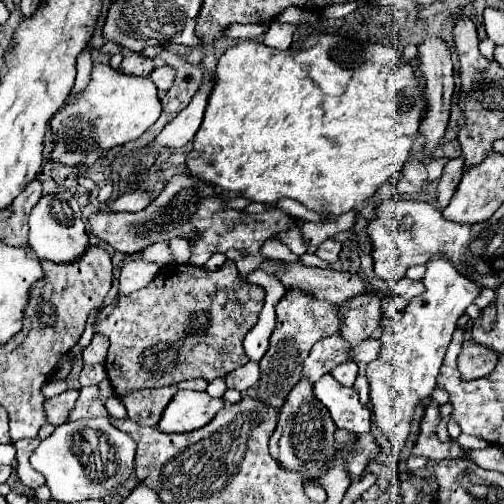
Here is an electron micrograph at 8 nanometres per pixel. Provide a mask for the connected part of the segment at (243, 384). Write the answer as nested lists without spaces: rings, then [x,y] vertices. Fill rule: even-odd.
[[[248,361],[244,367],[232,371],[227,375],[226,385],[228,388],[234,388],[238,391],[246,391],[260,379],[260,363]]]

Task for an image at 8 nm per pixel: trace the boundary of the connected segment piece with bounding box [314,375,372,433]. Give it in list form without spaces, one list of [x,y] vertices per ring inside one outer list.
[[[324,375],[314,383],[314,393],[318,401],[326,405],[338,429],[346,429],[350,433],[370,431],[372,413],[360,403],[354,387],[344,387],[334,377]]]

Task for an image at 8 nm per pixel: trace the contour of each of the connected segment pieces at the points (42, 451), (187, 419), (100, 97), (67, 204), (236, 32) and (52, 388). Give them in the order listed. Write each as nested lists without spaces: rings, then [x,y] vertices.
[[[98,417],[98,419],[68,421],[60,427],[56,427],[56,431],[48,439],[40,441],[38,451],[34,451],[30,457],[30,463],[36,471],[40,471],[46,477],[46,485],[48,485],[52,497],[62,503],[70,503],[70,501],[84,501],[84,499],[106,499],[106,497],[114,495],[116,489],[134,471],[134,453],[136,453],[134,439],[130,439],[130,435],[118,431],[106,417]]]
[[[178,391],[162,413],[158,429],[166,433],[182,433],[194,429],[178,427],[204,427],[214,419],[214,415],[224,407],[224,399],[214,399],[200,391]]]
[[[94,63],[90,83],[80,95],[72,95],[66,107],[60,107],[50,119],[54,145],[50,161],[58,165],[90,165],[90,159],[102,157],[104,151],[138,139],[158,117],[162,105],[156,87],[148,77],[126,75],[108,63]]]
[[[52,193],[44,195],[30,215],[30,247],[38,255],[38,259],[52,263],[74,263],[78,257],[86,253],[90,247],[88,227],[82,217],[80,205],[72,197],[72,193]]]
[[[234,23],[226,31],[222,31],[222,35],[228,37],[228,39],[244,41],[244,39],[256,39],[256,37],[260,37],[266,31],[268,31],[266,23],[258,23],[258,25],[240,25],[240,23]]]
[[[52,379],[52,381],[48,381],[48,383],[44,385],[44,395],[46,395],[46,397],[54,397],[54,395],[60,395],[64,389],[68,389],[68,387],[66,387],[66,381]]]

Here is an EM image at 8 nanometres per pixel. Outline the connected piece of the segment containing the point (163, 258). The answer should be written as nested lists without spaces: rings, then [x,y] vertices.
[[[160,241],[160,243],[156,243],[156,245],[146,247],[146,251],[142,253],[142,259],[152,261],[152,263],[158,263],[160,267],[164,267],[166,263],[172,263],[172,261],[174,261],[172,251],[170,251],[170,247],[168,247],[166,241]]]

